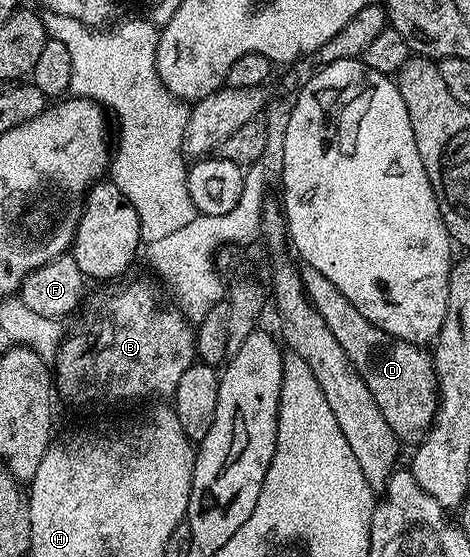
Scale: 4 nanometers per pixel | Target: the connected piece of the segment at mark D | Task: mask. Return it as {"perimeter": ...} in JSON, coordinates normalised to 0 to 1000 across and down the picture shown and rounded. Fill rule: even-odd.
{"perimeter":[[[649,479],[640,487],[640,503],[649,508],[649,524],[657,528],[666,553],[679,569],[687,569],[687,576],[696,576],[696,591],[704,591],[713,612],[730,619],[738,641],[747,641],[747,655],[755,655],[764,677],[772,677],[772,691],[789,698],[789,713],[798,713],[798,727],[806,727],[806,741],[815,741],[823,763],[832,763],[855,797],[894,795],[921,759],[921,743],[930,740],[930,671],[921,661],[919,636],[902,621],[843,609],[832,605],[832,598],[815,598],[815,591],[789,583],[789,576],[781,576],[781,569],[772,569],[772,562],[764,562],[764,555],[755,555],[755,548],[747,548],[747,540],[738,540],[738,533],[730,533],[730,526],[721,526],[721,519],[713,519],[713,512],[679,490],[679,483]]]}

